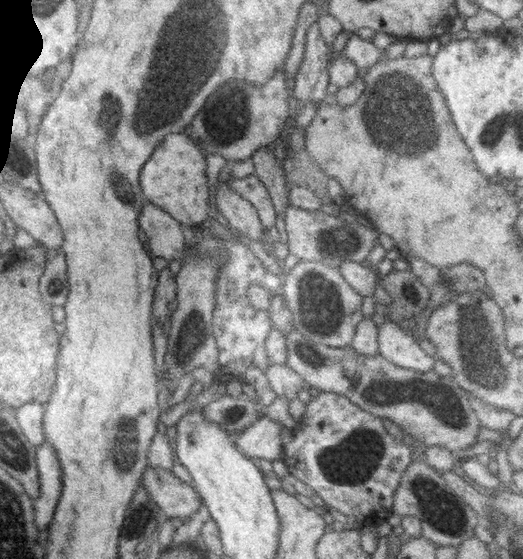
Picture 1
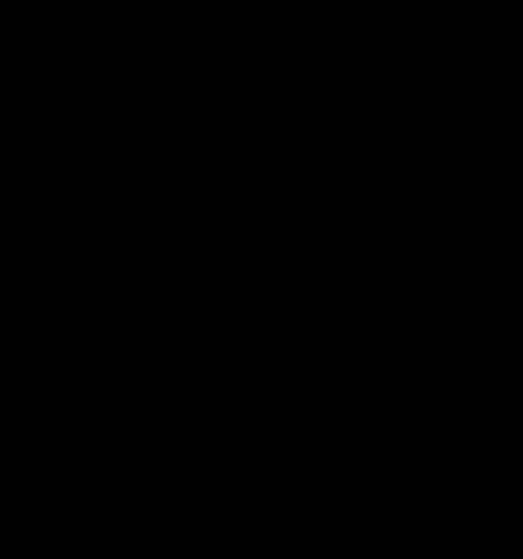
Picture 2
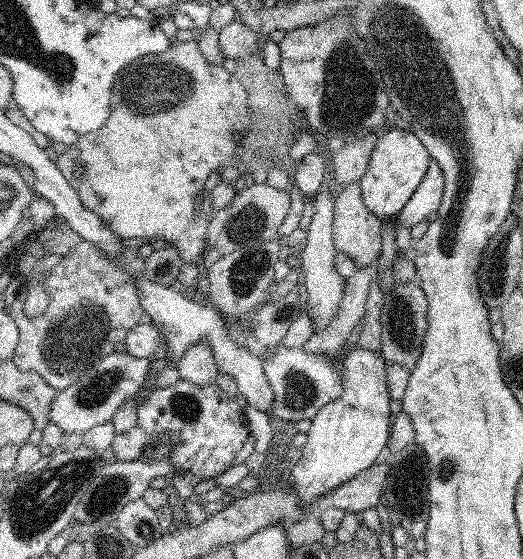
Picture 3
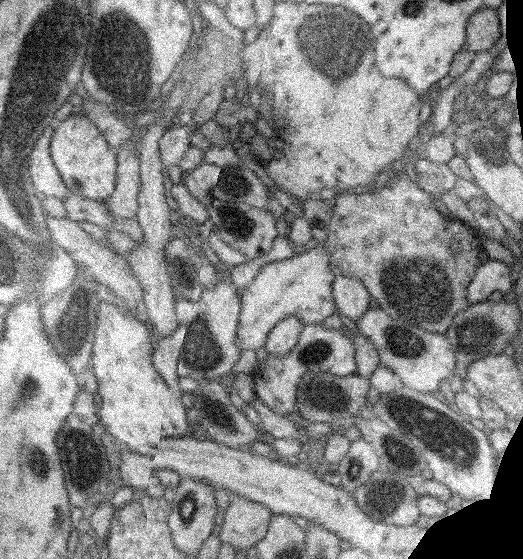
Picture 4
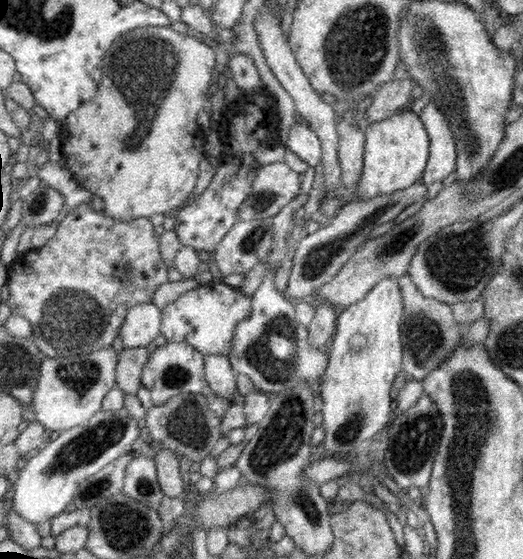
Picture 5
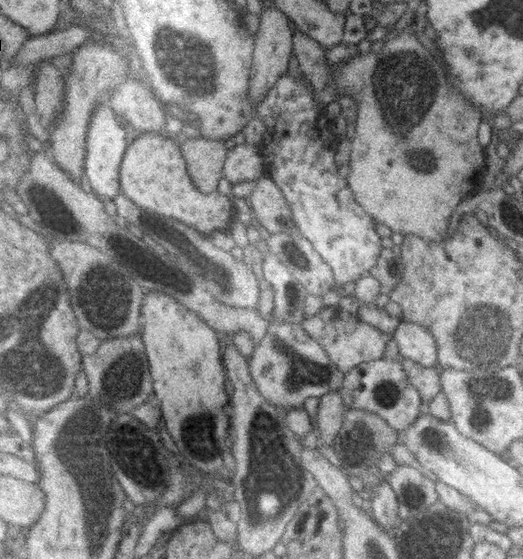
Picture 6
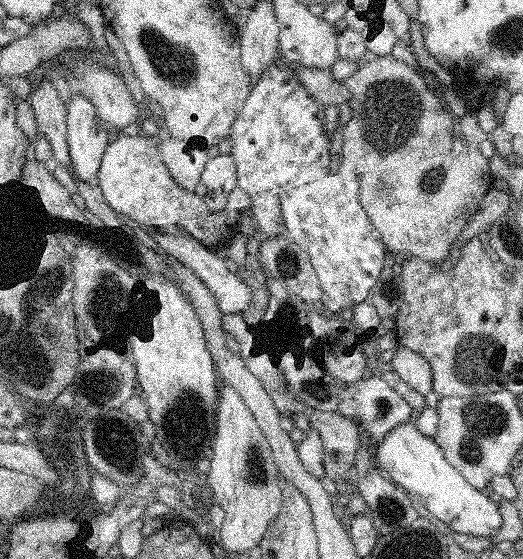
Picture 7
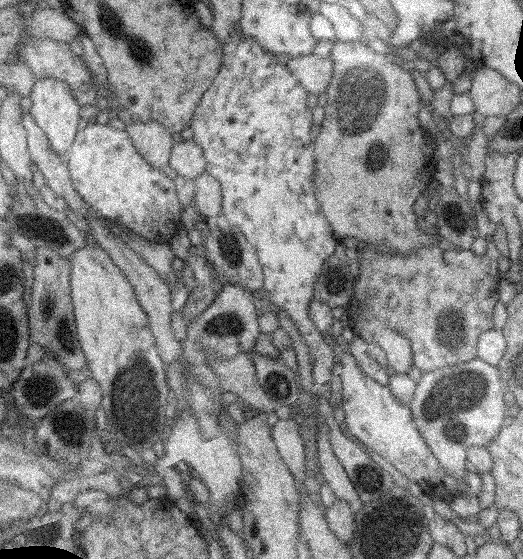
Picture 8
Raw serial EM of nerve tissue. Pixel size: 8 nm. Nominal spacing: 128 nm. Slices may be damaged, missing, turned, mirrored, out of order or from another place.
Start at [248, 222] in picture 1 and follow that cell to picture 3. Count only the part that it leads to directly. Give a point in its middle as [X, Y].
[349, 165]

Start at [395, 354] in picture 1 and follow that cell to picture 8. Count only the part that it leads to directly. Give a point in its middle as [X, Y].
[398, 350]

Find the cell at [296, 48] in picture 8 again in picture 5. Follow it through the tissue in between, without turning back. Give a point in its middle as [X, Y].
[224, 15]

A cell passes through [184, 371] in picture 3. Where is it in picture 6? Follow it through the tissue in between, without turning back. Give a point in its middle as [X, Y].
[329, 415]

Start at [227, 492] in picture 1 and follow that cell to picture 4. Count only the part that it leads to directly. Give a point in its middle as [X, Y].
[138, 410]

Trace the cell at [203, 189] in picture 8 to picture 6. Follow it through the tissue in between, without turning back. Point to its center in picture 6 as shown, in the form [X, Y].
[270, 207]

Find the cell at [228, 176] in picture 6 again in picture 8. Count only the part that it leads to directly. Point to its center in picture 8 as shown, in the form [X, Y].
[188, 159]

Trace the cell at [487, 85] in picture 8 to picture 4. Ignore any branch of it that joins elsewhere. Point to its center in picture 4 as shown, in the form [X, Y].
[483, 32]

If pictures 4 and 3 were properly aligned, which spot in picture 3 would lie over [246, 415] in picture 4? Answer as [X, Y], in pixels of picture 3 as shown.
[249, 458]

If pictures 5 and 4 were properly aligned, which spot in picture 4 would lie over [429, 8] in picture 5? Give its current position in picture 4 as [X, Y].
[42, 14]

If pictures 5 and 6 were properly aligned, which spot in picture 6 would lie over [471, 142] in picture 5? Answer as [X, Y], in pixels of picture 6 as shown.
[77, 170]

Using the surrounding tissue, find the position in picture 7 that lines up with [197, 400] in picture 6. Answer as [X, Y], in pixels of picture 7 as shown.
[185, 405]

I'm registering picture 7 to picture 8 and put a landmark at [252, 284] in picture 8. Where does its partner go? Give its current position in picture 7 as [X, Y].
[304, 293]

